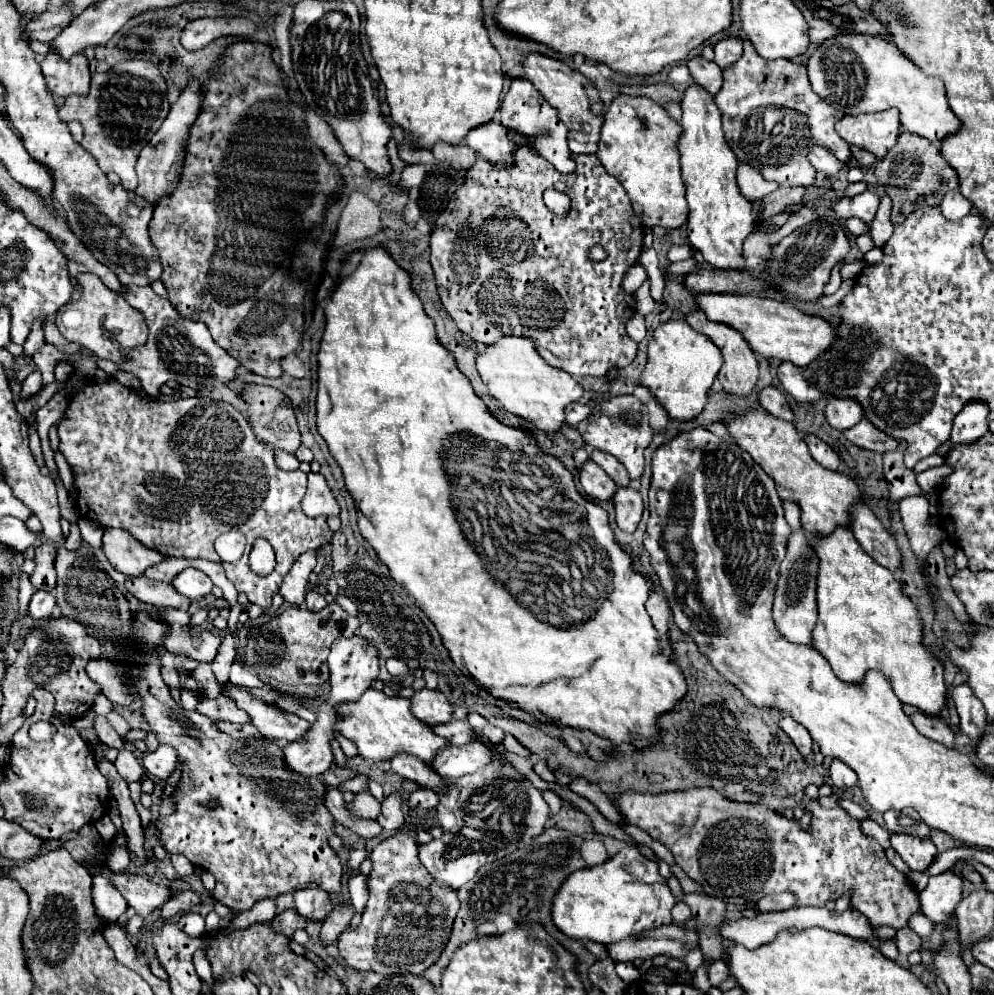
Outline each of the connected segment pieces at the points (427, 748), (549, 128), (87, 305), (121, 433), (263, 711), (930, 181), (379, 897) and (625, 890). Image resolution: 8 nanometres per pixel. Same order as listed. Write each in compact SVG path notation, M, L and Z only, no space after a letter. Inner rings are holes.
M371 687L365 691L365 695L361 695L361 699L353 703L339 703L337 713L341 715L341 721L337 723L337 733L353 741L359 747L359 755L371 763L389 761L395 753L401 751L411 753L429 763L439 749L449 745L443 737L435 735L429 725L421 723L411 715L409 699L387 697L385 693Z
M513 79L511 87L503 99L501 105L501 125L523 135L523 137L535 137L543 139L543 143L527 143L533 151L537 151L543 159L547 159L559 173L573 173L575 161L571 159L571 151L567 147L567 127L557 117L555 107L551 107L543 95L535 89L535 85L529 79Z
M79 273L75 279L83 287L83 295L79 301L71 301L65 307L61 307L61 311L57 311L55 325L67 341L81 343L85 349L89 349L101 359L121 363L121 351L129 351L147 341L147 325L143 315L137 309L133 309L119 293L105 287L97 275ZM111 329L119 329L119 335L113 339L107 337L107 331Z
M89 381L79 393L75 393L75 397L71 399L69 407L67 407L67 419L63 419L59 423L59 451L65 455L65 459L69 461L71 469L73 469L73 475L75 475L75 487L79 489L77 491L77 499L75 499L75 505L79 509L79 513L83 515L83 519L87 517L89 521L95 521L97 525L101 527L119 527L119 529L125 529L129 531L137 541L141 541L145 547L151 547L151 549L159 549L159 551L167 551L167 553L173 553L173 555L181 555L181 557L187 557L187 559L195 559L195 557L201 557L201 559L209 559L209 561L217 561L217 553L213 549L213 543L215 539L229 531L229 529L239 529L247 535L247 549L243 553L243 557L237 561L237 563L223 563L225 567L225 573L227 573L227 579L235 585L235 589L239 593L245 593L249 597L251 603L263 607L263 609L269 609L271 607L271 597L279 591L279 585L285 577L285 573L291 569L291 565L307 551L317 551L319 547L323 547L325 543L331 541L333 537L333 531L327 527L327 521L323 515L319 517L307 517L301 509L301 499L305 495L305 489L307 489L307 475L303 471L281 471L277 465L275 465L275 459L273 459L273 449L265 443L261 443L251 425L245 421L245 417L229 403L223 403L223 401L213 401L209 397L193 397L193 399L175 399L175 401L155 401L151 397L139 397L135 391L131 391L129 387L123 387L119 381L111 381L111 383L93 383ZM255 539L267 539L273 549L275 549L275 557L277 557L277 565L273 569L273 575L267 575L267 577L261 577L257 573L253 573L249 569L249 551L253 547L253 541Z
M231 687L229 695L235 699L235 703L249 711L251 723L267 737L279 739L279 741L297 741L305 737L305 731L309 731L309 723L293 713L285 713L279 711L273 705L267 705L255 697L251 697L247 691L243 691L241 687Z
M901 133L897 145L875 163L875 177L881 187L885 187L885 193L891 197L893 209L891 209L891 221L901 223L909 213L923 205L939 205L943 195L951 189L959 187L957 171L945 163L939 155L939 143L931 143L919 135Z
M395 833L383 841L379 841L371 849L371 873L367 875L367 889L369 889L369 901L363 909L361 923L357 927L349 927L339 935L339 955L341 959L357 971L375 971L379 975L421 975L427 967L431 967L443 947L449 941L453 919L459 911L459 899L457 893L451 887L445 887L443 883L437 883L425 867L421 867L419 855L417 855L417 843L407 833Z
M627 845L597 867L573 871L551 903L551 921L571 939L607 945L649 931L655 925L669 925L673 905L675 899L667 881L659 875L657 863L645 859L635 845Z

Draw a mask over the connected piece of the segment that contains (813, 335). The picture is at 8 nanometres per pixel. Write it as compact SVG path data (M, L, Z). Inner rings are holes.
M699 293L693 295L695 305L715 323L733 327L743 335L747 345L763 355L779 361L791 361L797 367L809 365L817 359L825 347L831 347L835 339L835 329L821 317L805 315L797 311L791 303L785 303L773 295L747 295L747 293Z

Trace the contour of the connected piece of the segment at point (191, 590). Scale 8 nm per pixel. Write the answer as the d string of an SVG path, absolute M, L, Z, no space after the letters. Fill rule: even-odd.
M185 569L185 571L181 571L181 573L173 579L173 585L175 585L175 589L177 589L181 595L189 597L189 599L195 601L195 603L203 601L203 597L205 597L207 593L211 593L211 589L213 589L211 579L209 579L203 571L199 571L199 569Z

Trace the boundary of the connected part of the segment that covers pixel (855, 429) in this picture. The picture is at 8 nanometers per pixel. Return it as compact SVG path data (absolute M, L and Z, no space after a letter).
M861 419L857 425L841 431L841 433L845 435L845 439L855 443L857 447L863 447L863 449L869 449L875 453L887 453L897 447L897 441L893 437L889 437L883 431L879 431L877 427L873 427L867 419Z

